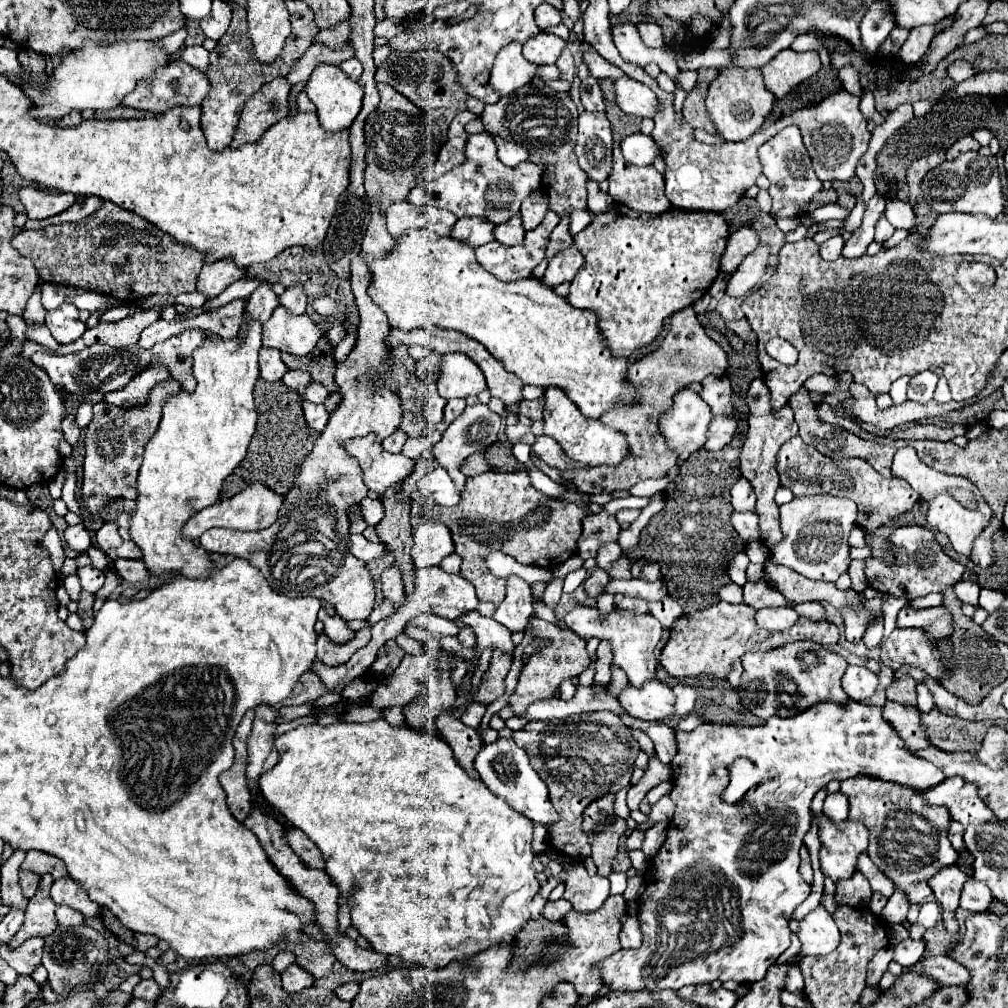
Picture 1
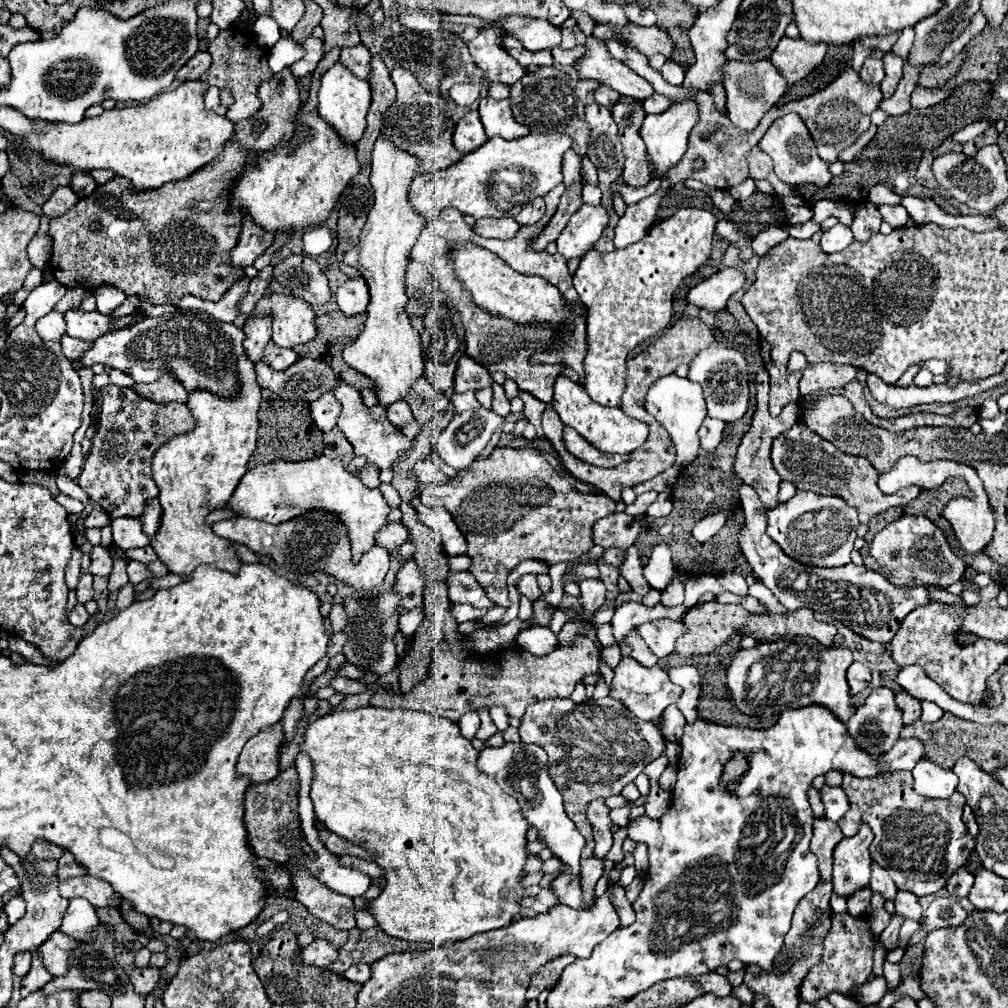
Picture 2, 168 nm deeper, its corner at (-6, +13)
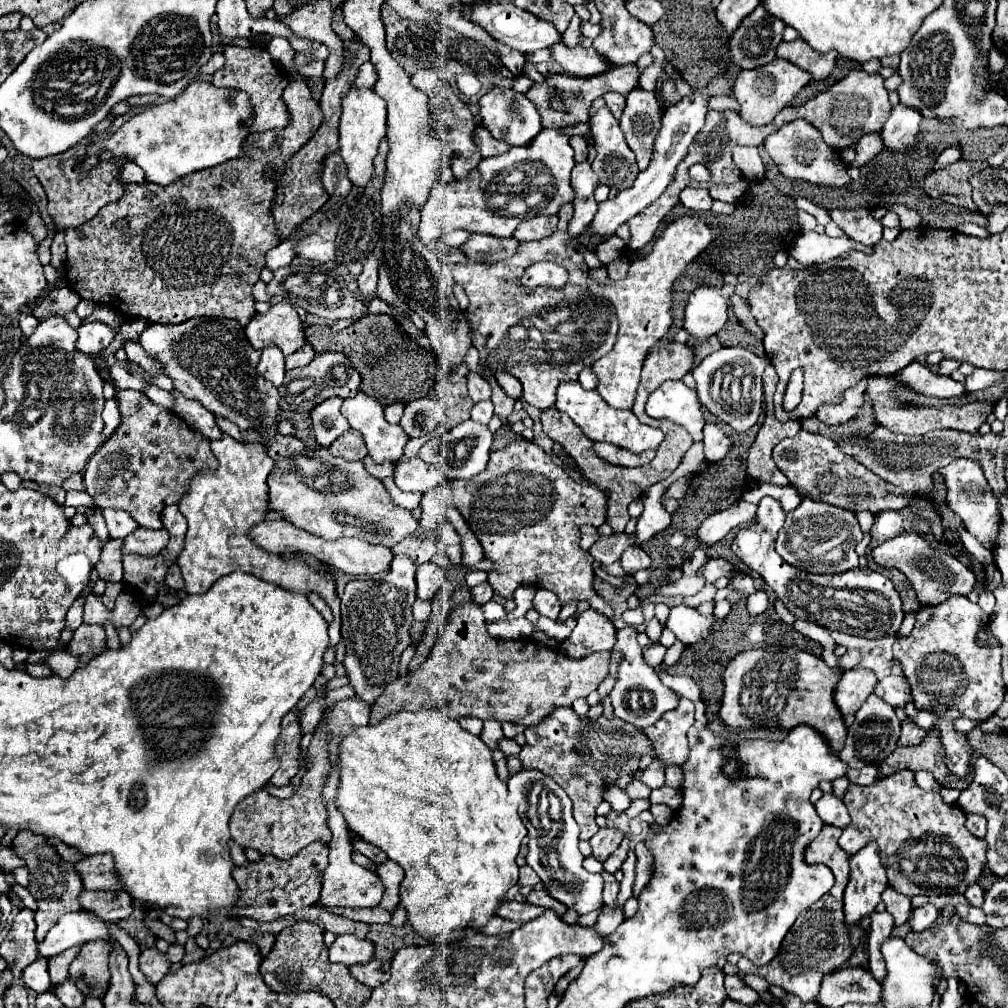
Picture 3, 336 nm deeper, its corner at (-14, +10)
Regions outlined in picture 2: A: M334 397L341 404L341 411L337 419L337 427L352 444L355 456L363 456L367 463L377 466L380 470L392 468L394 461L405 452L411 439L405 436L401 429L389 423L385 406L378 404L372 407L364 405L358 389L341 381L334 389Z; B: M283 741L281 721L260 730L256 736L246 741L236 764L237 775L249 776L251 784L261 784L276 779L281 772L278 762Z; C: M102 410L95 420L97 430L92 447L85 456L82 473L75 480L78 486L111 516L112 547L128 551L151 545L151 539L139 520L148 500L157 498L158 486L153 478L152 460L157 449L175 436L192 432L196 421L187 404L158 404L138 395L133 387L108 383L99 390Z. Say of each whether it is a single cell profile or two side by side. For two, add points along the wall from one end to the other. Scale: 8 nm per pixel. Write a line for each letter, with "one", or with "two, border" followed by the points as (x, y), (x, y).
A: one
B: one
C: two, border (139, 518), (126, 516), (111, 519)

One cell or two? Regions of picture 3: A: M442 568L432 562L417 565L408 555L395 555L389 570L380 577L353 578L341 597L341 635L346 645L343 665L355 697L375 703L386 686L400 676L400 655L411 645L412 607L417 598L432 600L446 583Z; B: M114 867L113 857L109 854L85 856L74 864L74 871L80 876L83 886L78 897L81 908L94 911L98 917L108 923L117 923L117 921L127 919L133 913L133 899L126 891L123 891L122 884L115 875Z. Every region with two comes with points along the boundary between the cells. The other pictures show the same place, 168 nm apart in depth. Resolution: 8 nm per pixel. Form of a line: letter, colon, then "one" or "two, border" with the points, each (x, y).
A: two, border (417, 565), (414, 574), (417, 597)
B: two, border (83, 890), (103, 889), (122, 890)

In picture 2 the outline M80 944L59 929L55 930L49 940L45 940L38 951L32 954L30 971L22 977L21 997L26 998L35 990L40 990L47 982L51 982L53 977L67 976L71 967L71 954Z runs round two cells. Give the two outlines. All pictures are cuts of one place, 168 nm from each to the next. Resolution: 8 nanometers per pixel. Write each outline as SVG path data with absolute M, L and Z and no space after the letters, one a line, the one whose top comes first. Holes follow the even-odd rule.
M59 929L55 930L49 940L38 948L38 952L43 957L43 964L53 977L67 976L71 967L71 954L80 947L78 940L73 940L71 936L65 935Z
M36 951L32 955L30 971L28 971L28 975L22 977L22 988L20 988L22 998L26 998L35 990L40 990L53 979L52 973L43 964L41 954Z

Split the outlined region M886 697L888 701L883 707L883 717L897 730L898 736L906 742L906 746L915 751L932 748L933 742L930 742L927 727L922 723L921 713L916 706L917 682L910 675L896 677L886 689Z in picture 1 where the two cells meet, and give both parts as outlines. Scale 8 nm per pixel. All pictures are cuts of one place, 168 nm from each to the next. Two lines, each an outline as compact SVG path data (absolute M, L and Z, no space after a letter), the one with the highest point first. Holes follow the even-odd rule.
M910 675L896 677L886 689L886 697L889 701L916 706L917 682Z
M886 701L883 717L897 730L898 736L906 742L909 749L915 751L933 747L927 727L921 721L921 713L917 706Z

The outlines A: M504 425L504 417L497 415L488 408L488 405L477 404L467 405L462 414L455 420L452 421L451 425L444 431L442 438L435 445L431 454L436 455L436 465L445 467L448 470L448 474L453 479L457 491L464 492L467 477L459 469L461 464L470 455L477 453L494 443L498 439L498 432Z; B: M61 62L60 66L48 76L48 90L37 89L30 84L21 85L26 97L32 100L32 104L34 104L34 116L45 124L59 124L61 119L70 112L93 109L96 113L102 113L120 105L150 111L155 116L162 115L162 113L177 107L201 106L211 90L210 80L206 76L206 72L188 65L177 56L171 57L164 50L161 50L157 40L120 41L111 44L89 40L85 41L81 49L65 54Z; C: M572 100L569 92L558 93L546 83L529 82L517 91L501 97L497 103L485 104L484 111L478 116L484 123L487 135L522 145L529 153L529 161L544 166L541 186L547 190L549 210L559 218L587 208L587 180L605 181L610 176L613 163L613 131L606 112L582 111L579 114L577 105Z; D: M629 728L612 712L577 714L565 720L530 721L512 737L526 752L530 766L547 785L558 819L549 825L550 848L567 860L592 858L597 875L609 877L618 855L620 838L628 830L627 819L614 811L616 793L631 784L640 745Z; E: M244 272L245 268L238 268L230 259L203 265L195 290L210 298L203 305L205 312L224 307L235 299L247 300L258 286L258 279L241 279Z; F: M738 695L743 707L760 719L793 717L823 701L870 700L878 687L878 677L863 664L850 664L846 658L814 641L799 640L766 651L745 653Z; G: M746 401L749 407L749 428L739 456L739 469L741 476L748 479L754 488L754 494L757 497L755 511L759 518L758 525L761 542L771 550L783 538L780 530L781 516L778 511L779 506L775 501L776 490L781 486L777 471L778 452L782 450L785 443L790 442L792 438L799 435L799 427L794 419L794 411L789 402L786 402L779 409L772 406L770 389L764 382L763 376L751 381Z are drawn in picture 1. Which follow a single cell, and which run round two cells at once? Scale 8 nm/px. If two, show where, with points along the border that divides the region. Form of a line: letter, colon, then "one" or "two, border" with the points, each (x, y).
A: one
B: two, border (172, 57), (165, 64), (159, 65), (149, 80), (139, 79), (121, 99), (121, 104)
C: two, border (579, 114), (576, 119), (576, 140), (573, 151), (578, 165), (589, 178)
D: two, border (614, 794), (612, 792), (603, 794), (583, 811), (580, 827), (589, 842), (591, 855)
E: two, border (240, 279), (231, 282), (219, 294), (210, 298)
F: two, border (849, 666), (845, 669), (840, 679), (841, 686), (849, 698)
G: one

